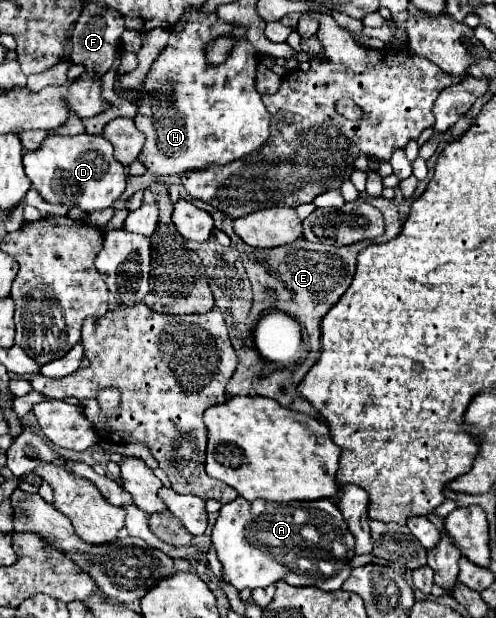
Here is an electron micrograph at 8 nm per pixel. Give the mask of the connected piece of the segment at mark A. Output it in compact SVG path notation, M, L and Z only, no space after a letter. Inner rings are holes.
M235 498L229 504L223 504L219 510L219 518L213 526L211 542L217 550L217 556L223 564L223 576L237 590L243 588L265 588L275 584L277 580L285 580L291 586L319 586L321 590L339 590L345 578L351 574L351 560L355 556L355 538L345 528L345 518L337 504L329 498L313 500L313 502L289 502L289 504L273 504L273 502L247 502L245 498ZM303 524L313 524L319 532L319 542L305 542Z

